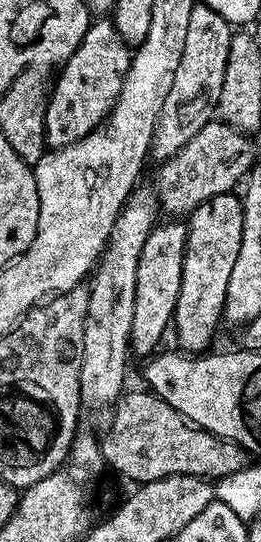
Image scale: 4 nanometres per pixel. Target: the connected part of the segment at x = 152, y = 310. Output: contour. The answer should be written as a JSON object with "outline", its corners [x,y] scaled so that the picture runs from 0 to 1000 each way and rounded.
{"outline":[[[617,408],[579,423],[563,445],[548,445],[548,467],[533,467],[533,496],[517,496],[517,577],[502,583],[494,624],[513,657],[582,657],[605,646],[602,631],[628,622],[632,609],[651,609],[670,563],[686,555],[686,526],[701,526],[701,474],[720,428],[705,410]]]}

